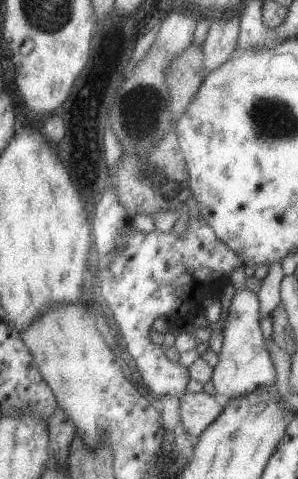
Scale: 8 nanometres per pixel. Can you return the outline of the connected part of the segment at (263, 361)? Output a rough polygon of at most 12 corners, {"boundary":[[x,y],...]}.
{"boundary":[[237,289],[211,381],[225,399],[275,383],[259,300]]}

